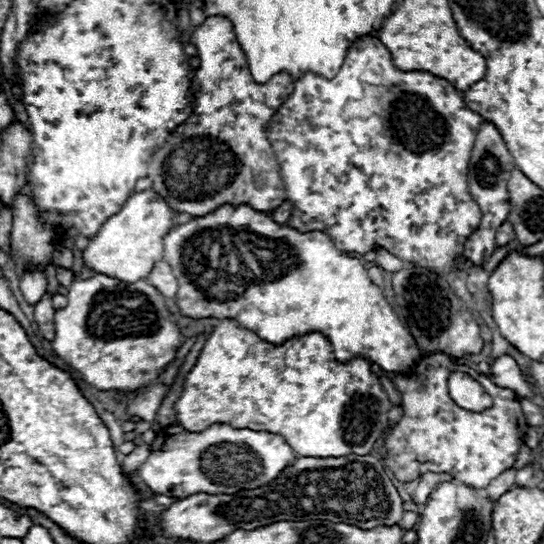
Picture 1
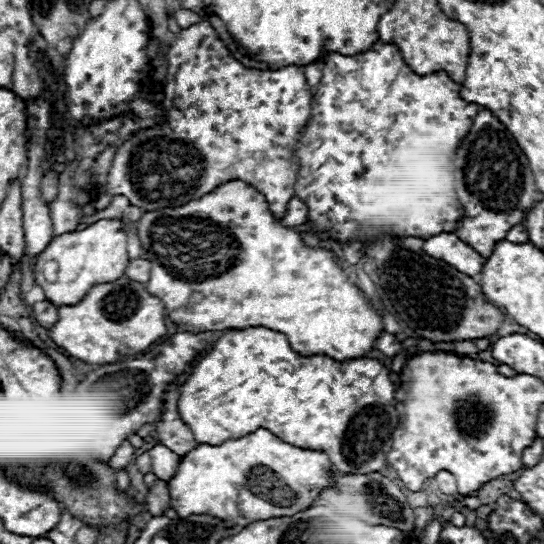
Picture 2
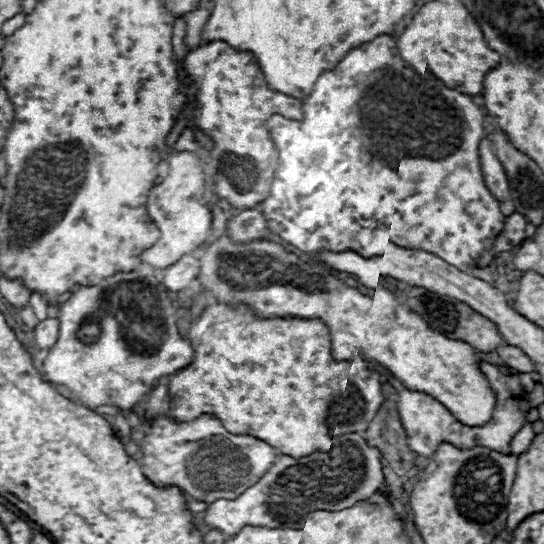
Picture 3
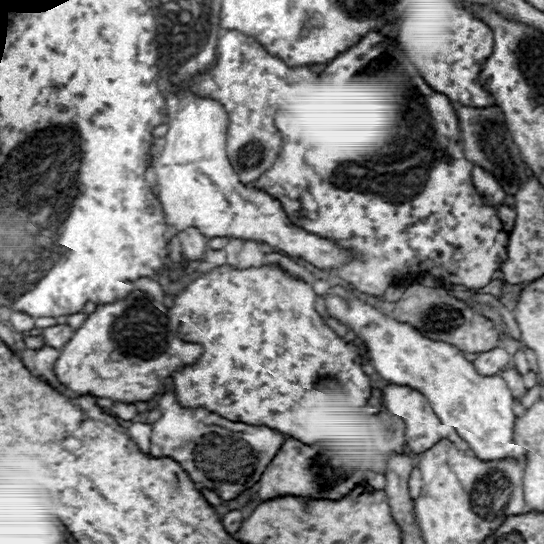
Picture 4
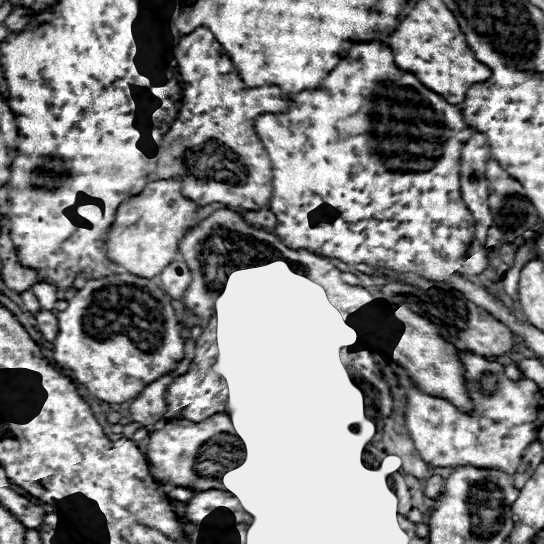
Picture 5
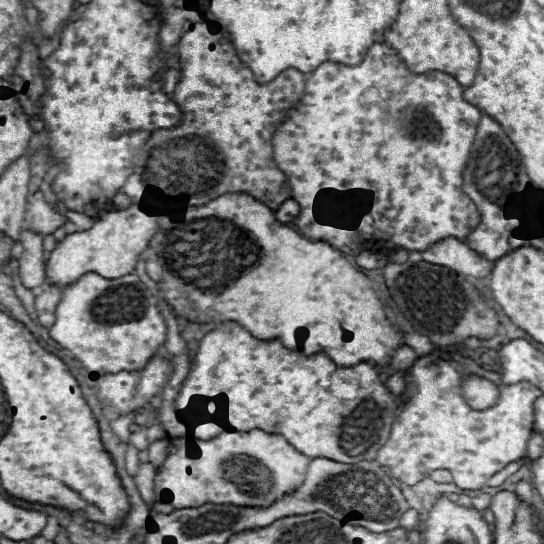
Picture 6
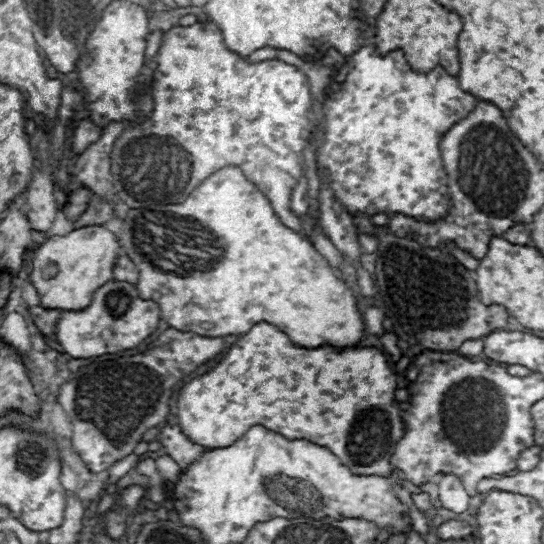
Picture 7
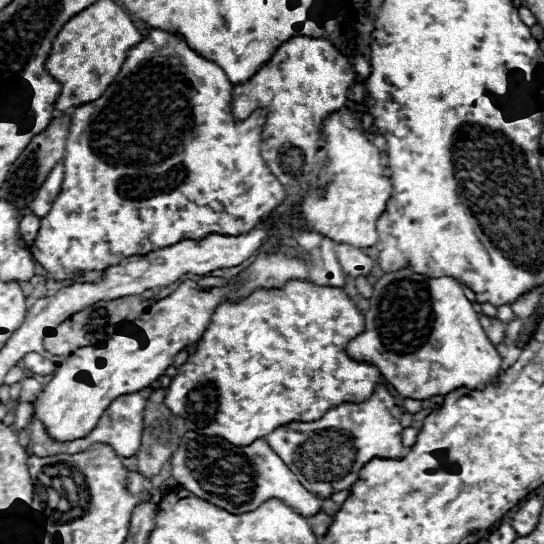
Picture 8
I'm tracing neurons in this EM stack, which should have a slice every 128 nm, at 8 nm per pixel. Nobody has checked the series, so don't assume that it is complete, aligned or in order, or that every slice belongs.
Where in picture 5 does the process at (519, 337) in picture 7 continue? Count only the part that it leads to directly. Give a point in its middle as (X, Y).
(534, 370)

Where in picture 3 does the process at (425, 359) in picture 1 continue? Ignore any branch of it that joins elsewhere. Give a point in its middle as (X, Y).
(427, 424)

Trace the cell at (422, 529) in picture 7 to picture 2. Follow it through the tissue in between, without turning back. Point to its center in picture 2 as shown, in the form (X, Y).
(252, 379)

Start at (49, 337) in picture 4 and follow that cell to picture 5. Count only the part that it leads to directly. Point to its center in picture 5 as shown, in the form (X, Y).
(47, 320)

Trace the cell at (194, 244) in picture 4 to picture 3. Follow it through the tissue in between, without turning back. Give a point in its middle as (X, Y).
(181, 276)

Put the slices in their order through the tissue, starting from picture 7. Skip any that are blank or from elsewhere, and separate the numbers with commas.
7, 2, 6, 1, 5, 3, 8, 4

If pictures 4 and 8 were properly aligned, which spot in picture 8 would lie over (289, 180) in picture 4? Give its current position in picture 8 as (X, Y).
(247, 183)

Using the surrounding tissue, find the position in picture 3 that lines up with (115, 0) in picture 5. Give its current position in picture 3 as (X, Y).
(124, 4)

